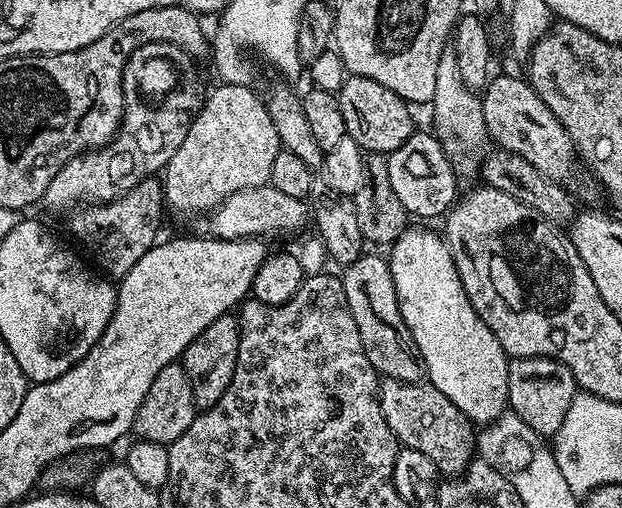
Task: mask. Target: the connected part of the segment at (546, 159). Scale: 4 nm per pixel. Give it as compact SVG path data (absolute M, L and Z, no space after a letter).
M493 76L484 86L480 102L482 119L486 119L486 131L499 148L514 151L514 155L522 155L526 163L534 163L534 167L538 167L538 171L550 179L567 182L567 177L578 166L576 145L523 76Z

